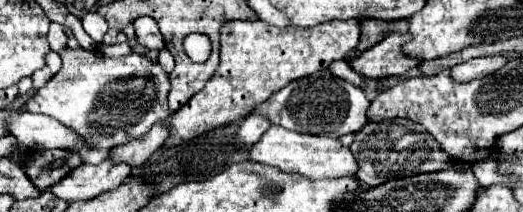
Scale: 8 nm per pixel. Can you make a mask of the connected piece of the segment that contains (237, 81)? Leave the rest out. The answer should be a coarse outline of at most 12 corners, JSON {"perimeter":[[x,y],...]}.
{"perimeter":[[357,20],[221,28],[213,78],[163,148],[245,118],[289,82],[349,58]]}

